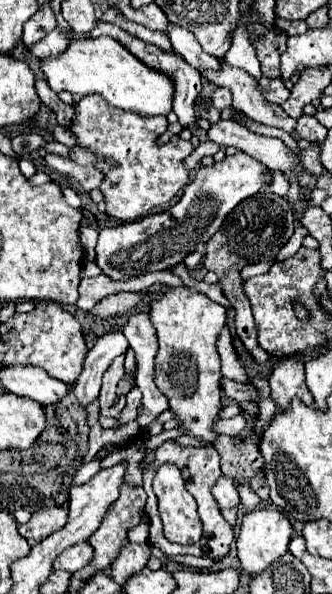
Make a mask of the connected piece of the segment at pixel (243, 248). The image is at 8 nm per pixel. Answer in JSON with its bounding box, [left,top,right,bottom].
[204,190,294,362]

